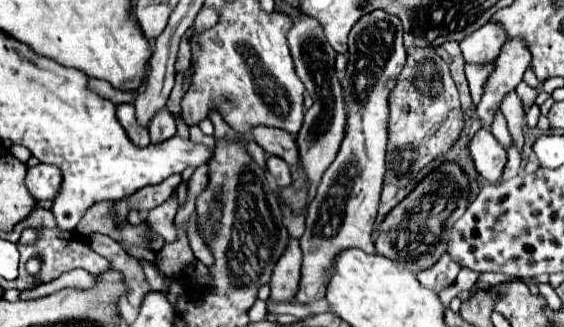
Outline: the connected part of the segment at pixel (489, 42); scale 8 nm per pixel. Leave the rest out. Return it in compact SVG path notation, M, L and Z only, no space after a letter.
M485 24L471 36L467 36L460 43L462 55L467 64L493 64L499 58L501 46L507 40L505 30L499 24Z

